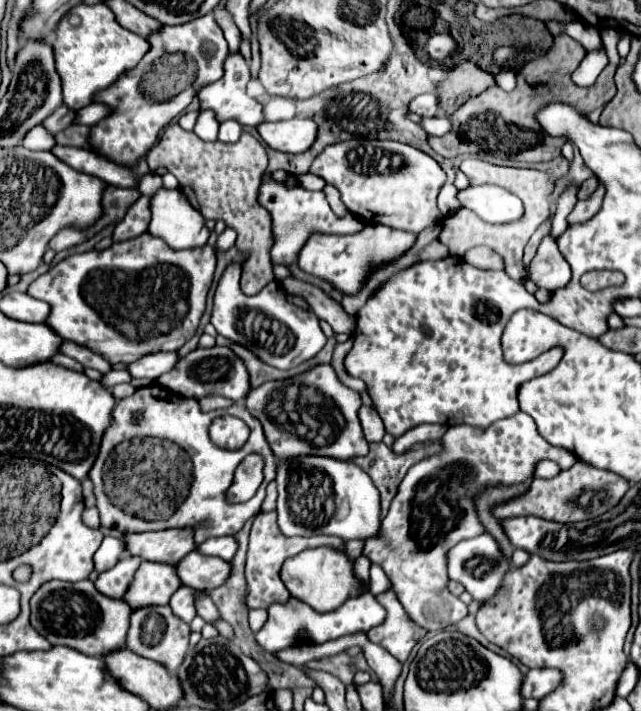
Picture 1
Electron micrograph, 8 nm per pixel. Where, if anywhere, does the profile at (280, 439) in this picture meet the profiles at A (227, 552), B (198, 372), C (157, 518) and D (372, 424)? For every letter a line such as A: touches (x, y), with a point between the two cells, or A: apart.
A: apart
B: touches (247, 394)
C: touches (262, 428)
D: touches (360, 424)

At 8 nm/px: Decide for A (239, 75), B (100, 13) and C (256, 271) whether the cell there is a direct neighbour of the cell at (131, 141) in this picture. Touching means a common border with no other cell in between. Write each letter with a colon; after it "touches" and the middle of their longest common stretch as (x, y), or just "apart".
A: touches (215, 80)
B: touches (126, 71)
C: touches (151, 147)

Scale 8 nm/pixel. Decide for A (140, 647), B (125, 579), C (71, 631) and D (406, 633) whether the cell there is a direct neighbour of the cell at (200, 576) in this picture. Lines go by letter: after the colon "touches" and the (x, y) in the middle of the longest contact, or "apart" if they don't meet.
A: apart
B: apart
C: apart
D: apart

